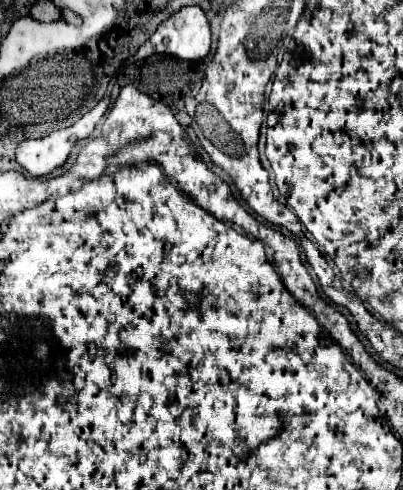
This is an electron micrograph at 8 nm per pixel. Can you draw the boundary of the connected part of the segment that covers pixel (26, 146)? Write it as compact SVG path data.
M108 96L100 100L88 114L84 114L70 128L52 132L44 138L32 138L32 140L20 142L16 148L16 160L30 172L30 176L36 176L36 178L54 172L56 168L66 164L72 152L72 146L78 140L84 140L92 134L94 126L98 124L106 108L108 108Z

